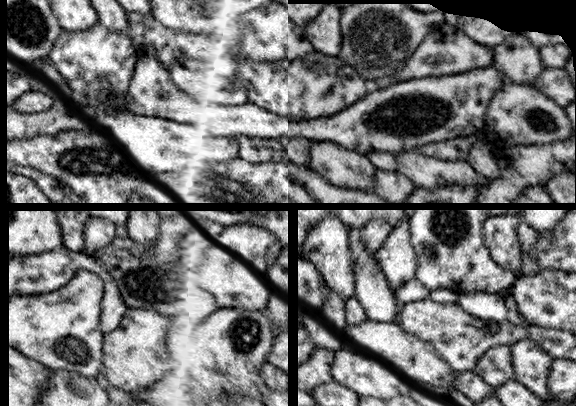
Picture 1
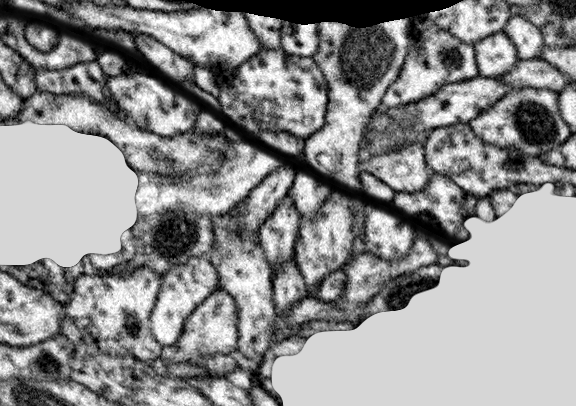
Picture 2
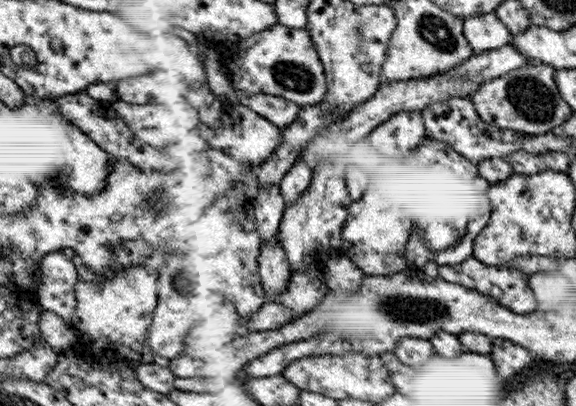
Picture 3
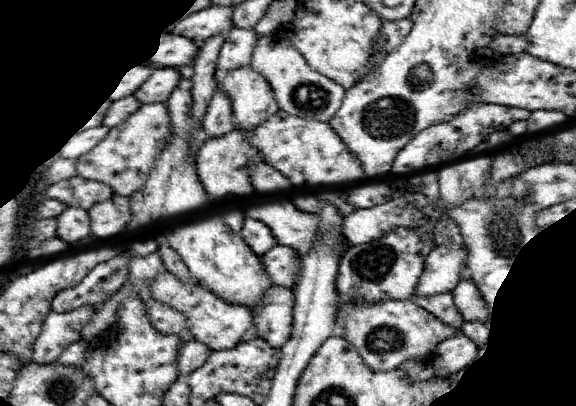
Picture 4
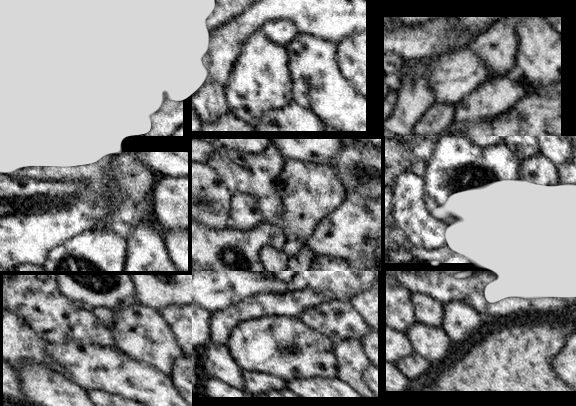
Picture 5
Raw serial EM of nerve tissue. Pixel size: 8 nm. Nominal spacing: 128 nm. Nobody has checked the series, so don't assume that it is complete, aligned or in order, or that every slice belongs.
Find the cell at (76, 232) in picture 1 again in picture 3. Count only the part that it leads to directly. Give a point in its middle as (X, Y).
(3, 188)

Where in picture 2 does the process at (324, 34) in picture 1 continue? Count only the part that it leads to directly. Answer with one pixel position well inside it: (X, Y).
(298, 36)

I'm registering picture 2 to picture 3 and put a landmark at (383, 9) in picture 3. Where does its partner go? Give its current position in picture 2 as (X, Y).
(380, 29)

